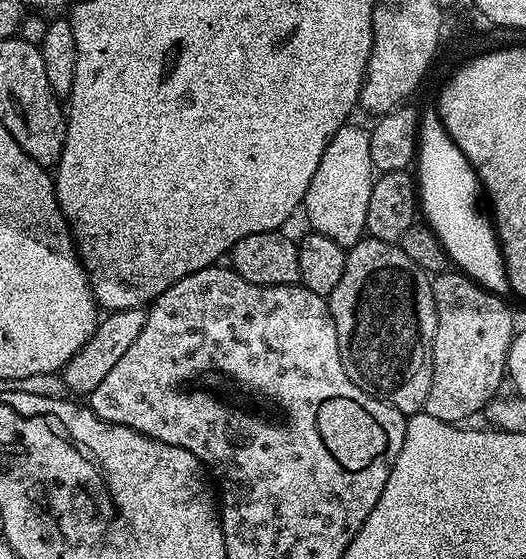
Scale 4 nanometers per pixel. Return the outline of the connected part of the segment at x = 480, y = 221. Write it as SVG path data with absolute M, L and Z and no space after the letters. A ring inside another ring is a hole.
M427 106L420 111L417 120L417 157L415 160L415 177L417 183L417 198L419 208L426 224L442 244L450 261L464 275L482 285L488 292L495 295L506 295L510 291L507 268L504 266L503 252L500 250L499 239L495 232L494 223L490 215L479 208L479 196L481 200L481 185L479 178L467 158L461 153L456 143L449 138L444 124L440 120L438 109Z

